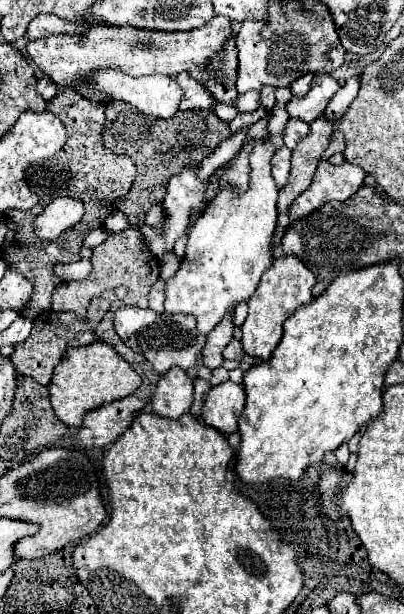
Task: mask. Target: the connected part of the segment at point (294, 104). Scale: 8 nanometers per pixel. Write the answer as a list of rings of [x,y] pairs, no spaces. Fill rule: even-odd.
[[[316,73],[310,93],[302,99],[292,97],[286,105],[286,109],[288,109],[290,117],[298,117],[306,123],[312,123],[314,119],[318,119],[324,113],[326,105],[330,103],[330,99],[336,95],[338,89],[340,89],[340,83],[334,77],[330,77],[328,73]]]

